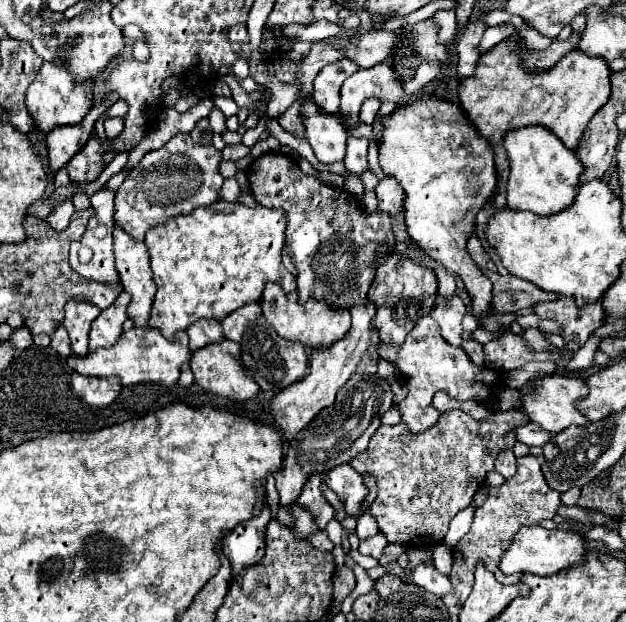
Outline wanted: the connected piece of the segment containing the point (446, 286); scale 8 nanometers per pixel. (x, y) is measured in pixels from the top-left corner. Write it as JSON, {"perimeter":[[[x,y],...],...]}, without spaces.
{"perimeter":[[[445,268],[435,270],[435,276],[437,276],[437,284],[439,284],[439,290],[437,290],[439,296],[443,296],[443,298],[451,298],[453,292],[455,292],[455,280],[453,280],[453,276],[447,274]]]}

